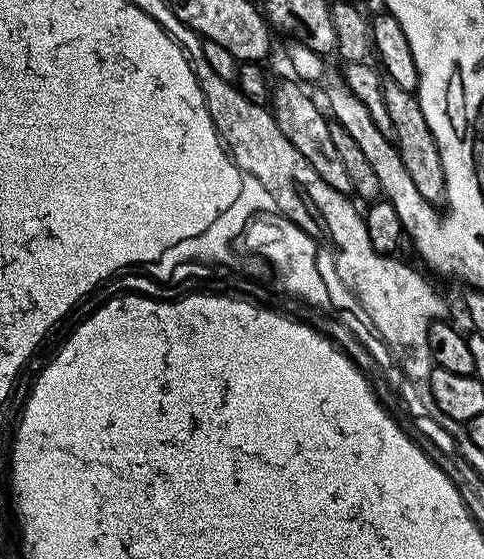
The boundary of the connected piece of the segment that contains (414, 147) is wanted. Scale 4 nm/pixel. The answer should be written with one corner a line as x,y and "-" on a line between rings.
388,80
382,81
381,87
387,113
395,128
395,145
403,160
403,168
407,168
407,176
411,176
411,184
415,184
415,192
419,192
423,200
440,203
445,196
443,160
439,160
439,144
435,144
435,136
431,136
431,128
427,128
427,120
423,117
423,108
419,108
416,93
407,88
399,88
399,84

